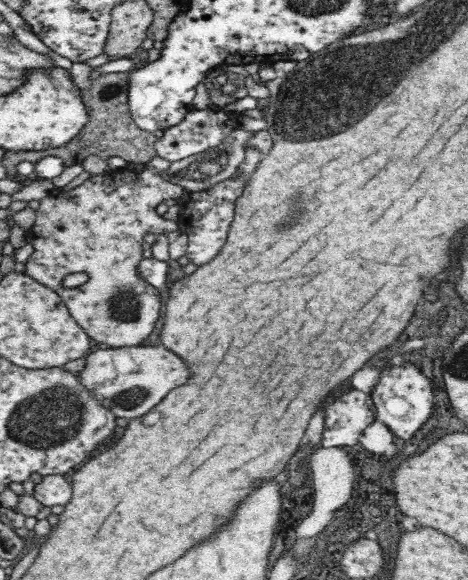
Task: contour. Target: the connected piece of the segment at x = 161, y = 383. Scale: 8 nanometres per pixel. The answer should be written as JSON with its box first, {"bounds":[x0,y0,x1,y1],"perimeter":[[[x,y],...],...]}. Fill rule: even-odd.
{"bounds":[78,346,188,418],"perimeter":[[[134,346],[91,350],[86,354],[84,368],[78,372],[79,381],[102,400],[110,412],[118,418],[138,418],[154,408],[172,388],[180,386],[188,378],[186,364],[170,350],[158,346]]]}

